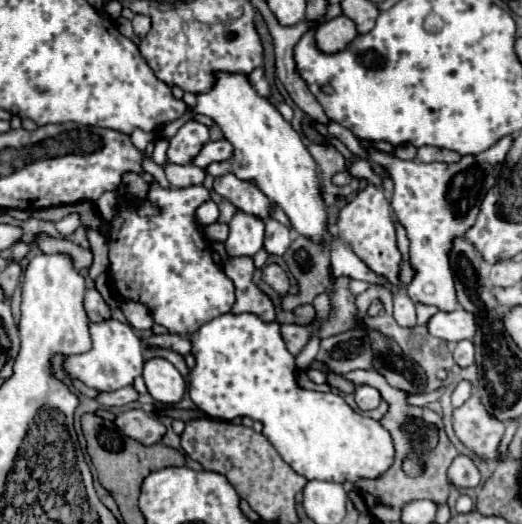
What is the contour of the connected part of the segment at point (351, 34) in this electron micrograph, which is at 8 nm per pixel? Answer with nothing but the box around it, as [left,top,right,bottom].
[316,16,358,52]

